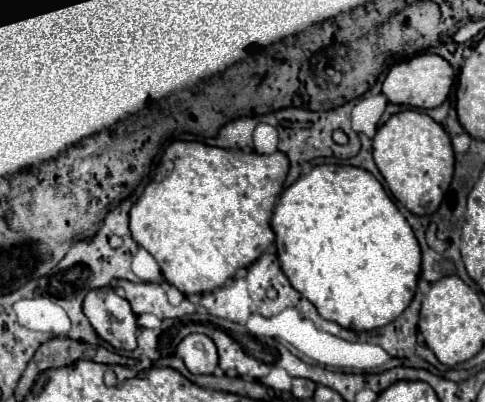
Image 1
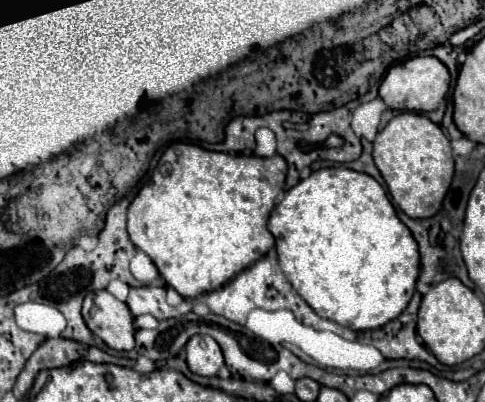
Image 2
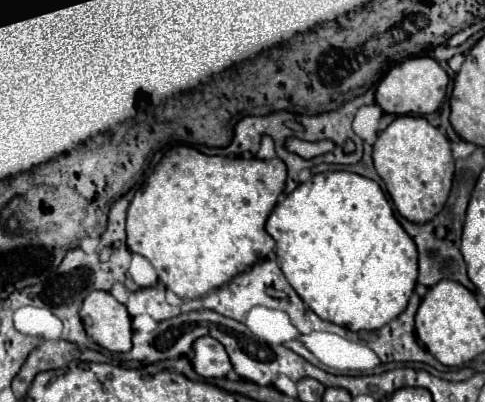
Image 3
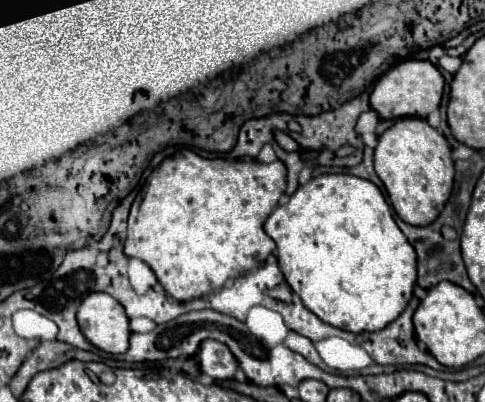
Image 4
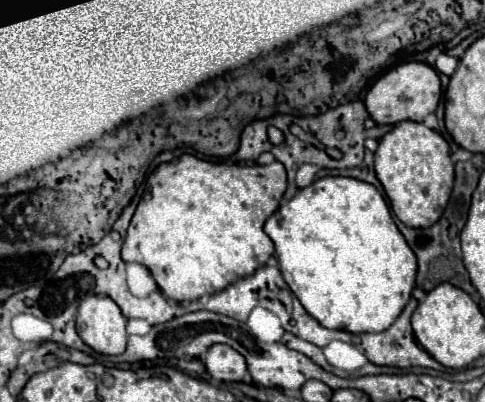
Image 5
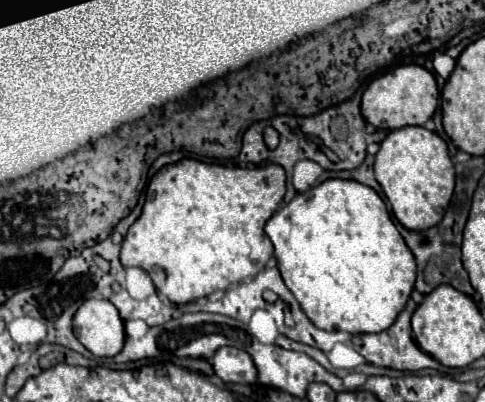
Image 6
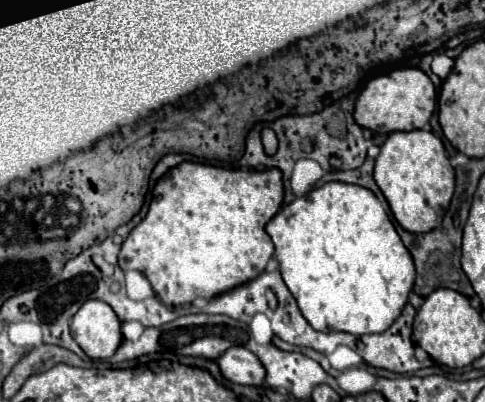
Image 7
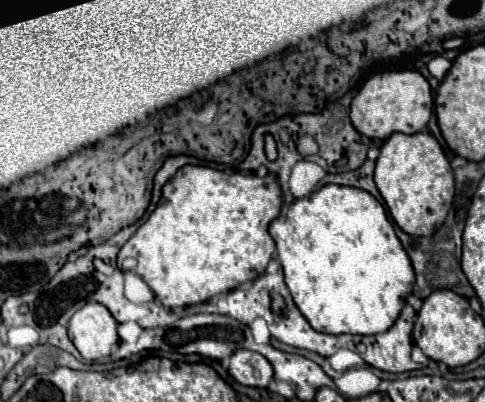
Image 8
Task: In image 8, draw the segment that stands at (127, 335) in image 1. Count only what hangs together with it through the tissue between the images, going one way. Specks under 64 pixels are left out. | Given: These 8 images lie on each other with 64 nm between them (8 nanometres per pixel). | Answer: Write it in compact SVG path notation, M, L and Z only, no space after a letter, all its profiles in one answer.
M86 304L70 318L68 336L84 360L98 360L118 342L116 326L118 322L102 304Z

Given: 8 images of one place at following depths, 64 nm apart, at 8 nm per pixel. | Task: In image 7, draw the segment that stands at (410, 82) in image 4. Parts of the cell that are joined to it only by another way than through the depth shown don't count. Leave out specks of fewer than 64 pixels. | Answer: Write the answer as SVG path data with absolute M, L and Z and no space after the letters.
M402 68L390 74L382 74L372 78L366 88L360 92L354 104L354 120L362 128L374 134L390 134L390 132L410 132L420 130L428 124L430 116L436 108L436 90L430 78L416 68Z

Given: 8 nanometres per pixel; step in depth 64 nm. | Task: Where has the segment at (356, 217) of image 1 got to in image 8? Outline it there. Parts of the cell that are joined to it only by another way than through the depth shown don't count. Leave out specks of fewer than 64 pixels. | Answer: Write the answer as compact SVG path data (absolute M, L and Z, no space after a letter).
M326 184L310 196L292 202L288 210L270 224L270 234L276 242L278 260L294 304L314 330L326 334L372 336L386 332L400 316L412 292L414 270L384 206L372 194L360 188Z

